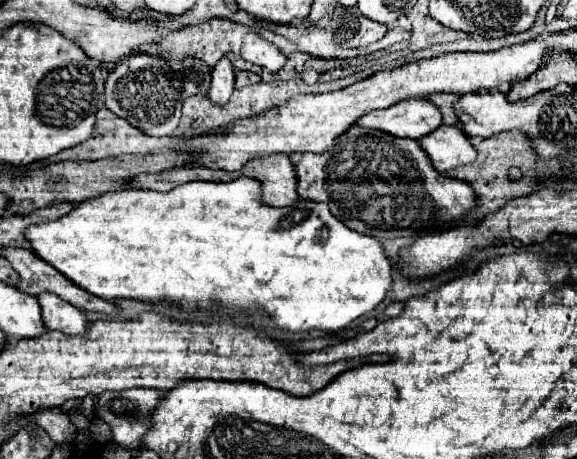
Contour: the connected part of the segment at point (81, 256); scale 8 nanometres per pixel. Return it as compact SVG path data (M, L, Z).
M239 177L231 183L203 183L203 181L193 181L185 183L169 193L159 193L159 191L143 191L143 189L123 189L123 191L109 191L103 193L101 197L87 199L73 207L67 215L55 221L45 221L41 225L29 225L29 229L23 231L23 237L31 243L31 251L43 259L45 263L53 265L61 275L65 275L71 283L77 287L89 291L95 297L101 299L137 299L137 301L169 301L185 307L185 313L191 315L197 309L205 313L215 311L215 303L223 307L235 307L243 311L247 317L253 317L255 309L263 309L269 313L277 329L285 331L309 331L309 329L323 329L323 331L339 331L353 323L357 317L373 311L387 295L387 289L391 287L391 263L383 253L381 243L375 237L351 231L345 227L337 217L331 215L329 207L325 203L315 203L315 201L295 201L293 205L287 205L283 209L261 205L259 197L261 189L257 181L249 177Z

